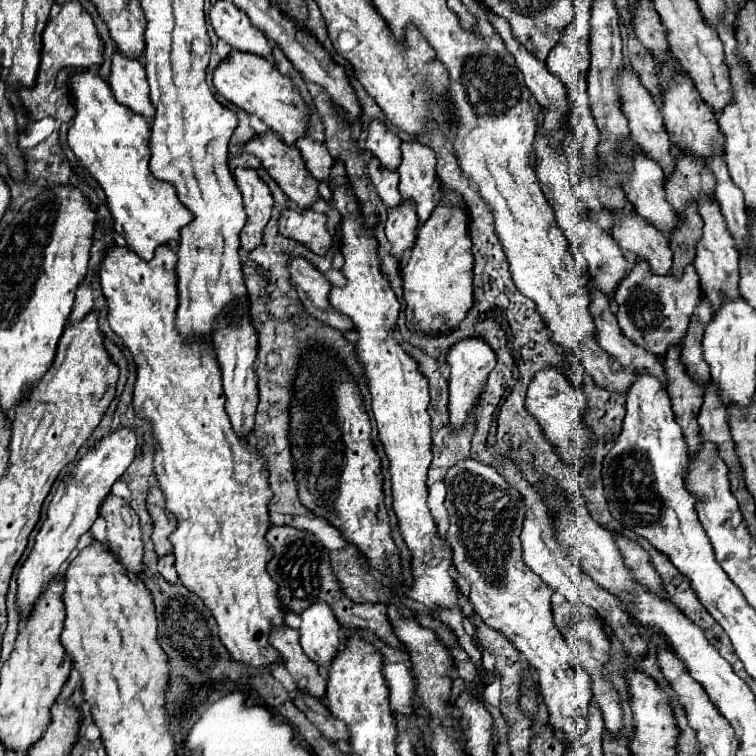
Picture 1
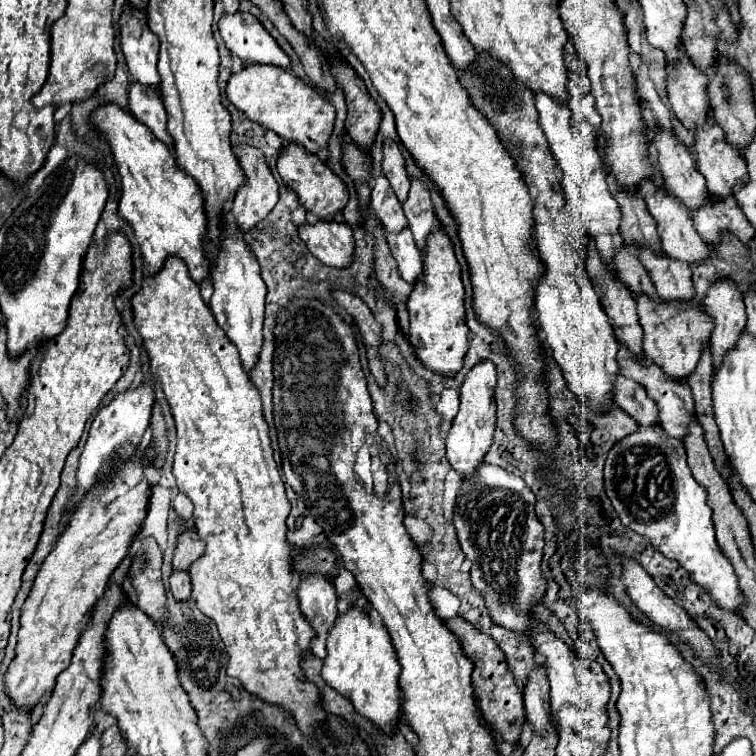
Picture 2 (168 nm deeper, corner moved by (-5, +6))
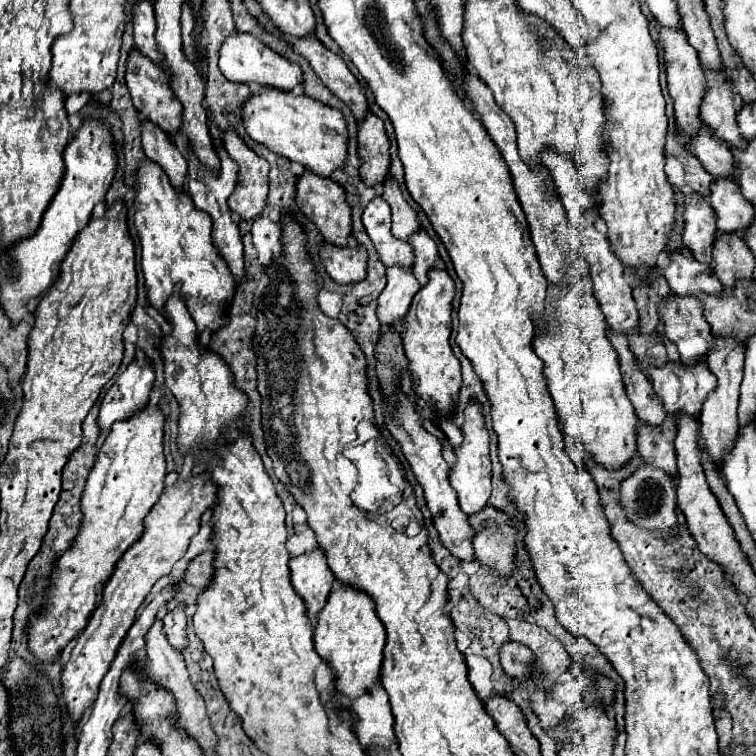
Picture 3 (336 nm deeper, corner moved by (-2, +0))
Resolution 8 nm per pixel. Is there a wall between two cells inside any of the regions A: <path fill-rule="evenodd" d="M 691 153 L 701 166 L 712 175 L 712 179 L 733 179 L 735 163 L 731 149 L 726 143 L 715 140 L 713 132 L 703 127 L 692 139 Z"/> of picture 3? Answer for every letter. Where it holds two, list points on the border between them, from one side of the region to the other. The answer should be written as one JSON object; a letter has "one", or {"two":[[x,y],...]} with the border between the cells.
{"A":"one"}

